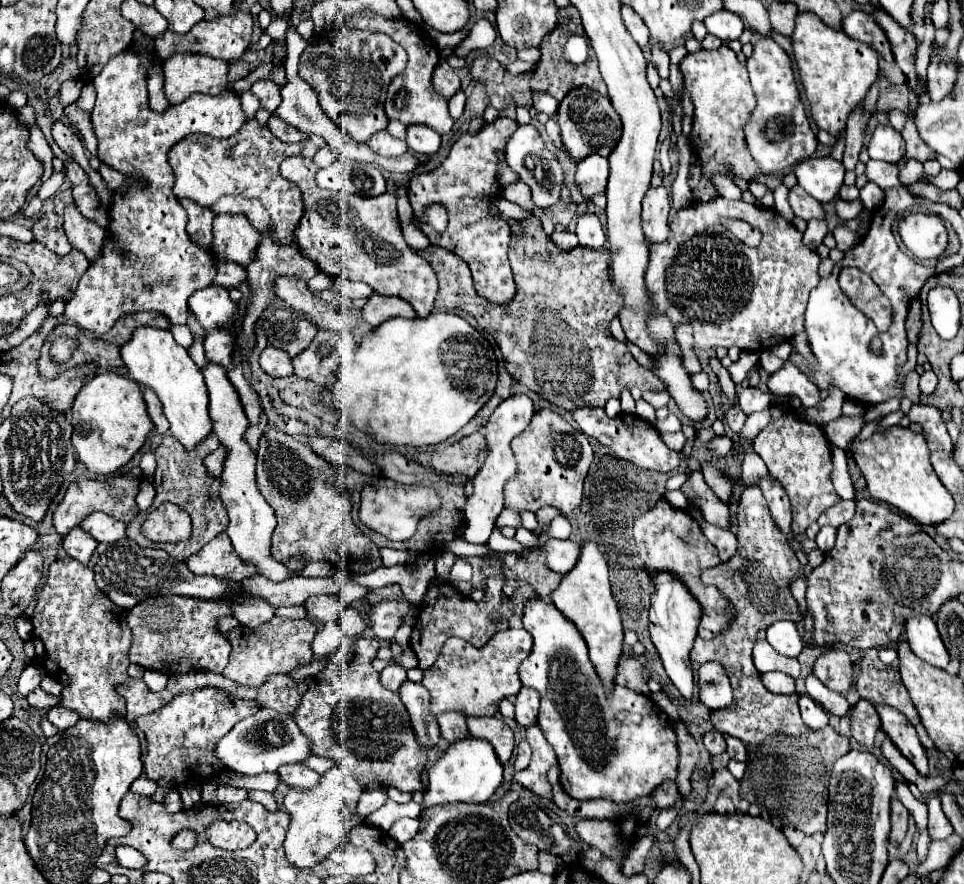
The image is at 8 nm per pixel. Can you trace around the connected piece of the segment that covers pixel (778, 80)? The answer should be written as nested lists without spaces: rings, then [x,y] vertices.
[[[760,37],[754,45],[752,57],[746,61],[746,67],[748,67],[750,83],[756,93],[758,105],[748,125],[744,127],[744,133],[746,133],[748,149],[754,161],[760,165],[762,173],[778,173],[812,157],[816,151],[818,139],[814,131],[810,129],[806,109],[800,101],[800,95],[794,83],[792,63],[786,51],[780,49],[780,45],[776,45],[772,39]]]

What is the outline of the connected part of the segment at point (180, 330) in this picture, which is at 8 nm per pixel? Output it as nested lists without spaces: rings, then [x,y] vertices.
[[[172,325],[170,331],[179,345],[187,350],[190,348],[193,343],[193,335],[187,325]]]

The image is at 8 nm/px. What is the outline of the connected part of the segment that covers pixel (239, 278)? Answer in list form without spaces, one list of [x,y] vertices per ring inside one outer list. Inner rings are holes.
[[[218,261],[218,275],[214,277],[214,283],[216,285],[222,285],[226,289],[232,289],[232,287],[240,287],[242,283],[246,283],[246,269],[236,265],[234,261]]]

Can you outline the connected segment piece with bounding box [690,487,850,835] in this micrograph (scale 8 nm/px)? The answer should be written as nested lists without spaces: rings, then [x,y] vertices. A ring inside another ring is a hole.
[[[746,487],[742,493],[738,505],[738,527],[736,557],[718,565],[718,573],[712,573],[712,585],[728,597],[736,617],[730,621],[726,631],[714,639],[696,639],[690,659],[698,665],[716,661],[730,677],[734,701],[726,709],[712,711],[710,723],[714,729],[742,739],[748,749],[748,769],[740,779],[742,799],[764,809],[762,817],[778,823],[780,827],[792,827],[806,835],[816,831],[824,833],[830,771],[834,761],[850,751],[850,741],[838,735],[832,727],[816,731],[806,727],[798,711],[800,695],[770,693],[752,663],[752,647],[760,629],[766,629],[778,619],[794,623],[802,619],[798,601],[790,591],[790,583],[800,573],[800,563],[790,547],[790,541],[772,521],[764,495],[758,487]]]

